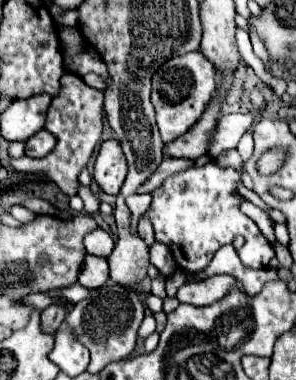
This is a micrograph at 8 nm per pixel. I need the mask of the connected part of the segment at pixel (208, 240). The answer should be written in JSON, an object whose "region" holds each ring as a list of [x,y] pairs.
{"region":[[[208,162],[200,168],[190,168],[176,176],[170,176],[158,190],[152,192],[154,198],[148,210],[148,218],[154,226],[156,240],[172,250],[174,260],[180,268],[188,268],[190,272],[206,268],[216,250],[224,244],[232,244],[238,234],[246,238],[244,250],[238,252],[240,260],[246,266],[266,268],[274,258],[274,248],[266,236],[258,230],[254,220],[240,212],[240,194],[236,190],[238,178],[240,174],[236,170],[222,170],[214,162]]]}

